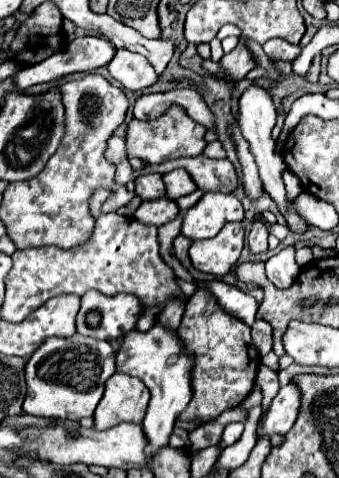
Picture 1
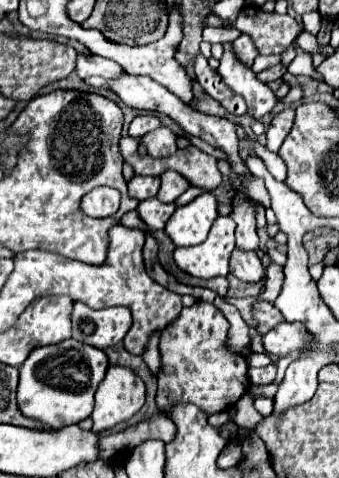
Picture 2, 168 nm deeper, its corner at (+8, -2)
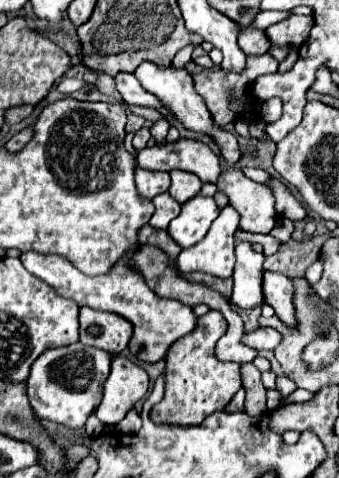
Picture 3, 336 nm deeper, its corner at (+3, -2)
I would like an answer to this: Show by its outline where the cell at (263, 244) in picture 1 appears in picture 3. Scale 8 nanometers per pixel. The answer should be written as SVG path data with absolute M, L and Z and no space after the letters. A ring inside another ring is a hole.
M263 273L263 295L275 313L289 325L295 325L293 317L293 283L283 273Z

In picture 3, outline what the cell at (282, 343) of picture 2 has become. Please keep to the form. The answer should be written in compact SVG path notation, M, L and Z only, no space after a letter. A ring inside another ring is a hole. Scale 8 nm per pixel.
M259 327L253 333L245 333L245 343L257 351L273 351L281 341L281 333L271 327Z

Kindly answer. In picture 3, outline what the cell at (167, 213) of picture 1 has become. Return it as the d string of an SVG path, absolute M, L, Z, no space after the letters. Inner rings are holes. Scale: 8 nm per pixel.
M169 193L157 195L153 199L153 205L155 205L155 213L153 213L149 225L155 227L155 229L167 229L167 225L171 223L171 219L179 215L179 207L181 207L177 201L171 199Z

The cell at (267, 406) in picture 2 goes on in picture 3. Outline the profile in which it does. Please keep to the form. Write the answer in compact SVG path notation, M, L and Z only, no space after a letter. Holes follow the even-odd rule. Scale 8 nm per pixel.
M297 388L292 394L286 396L283 401L283 405L289 403L303 403L308 401L313 396L313 393L306 389Z

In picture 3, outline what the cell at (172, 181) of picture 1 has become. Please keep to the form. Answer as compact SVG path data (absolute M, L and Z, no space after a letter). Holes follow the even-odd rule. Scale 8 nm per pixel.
M171 171L171 187L169 187L169 195L177 201L177 203L185 203L191 197L195 197L201 189L201 179L193 173L187 171Z

